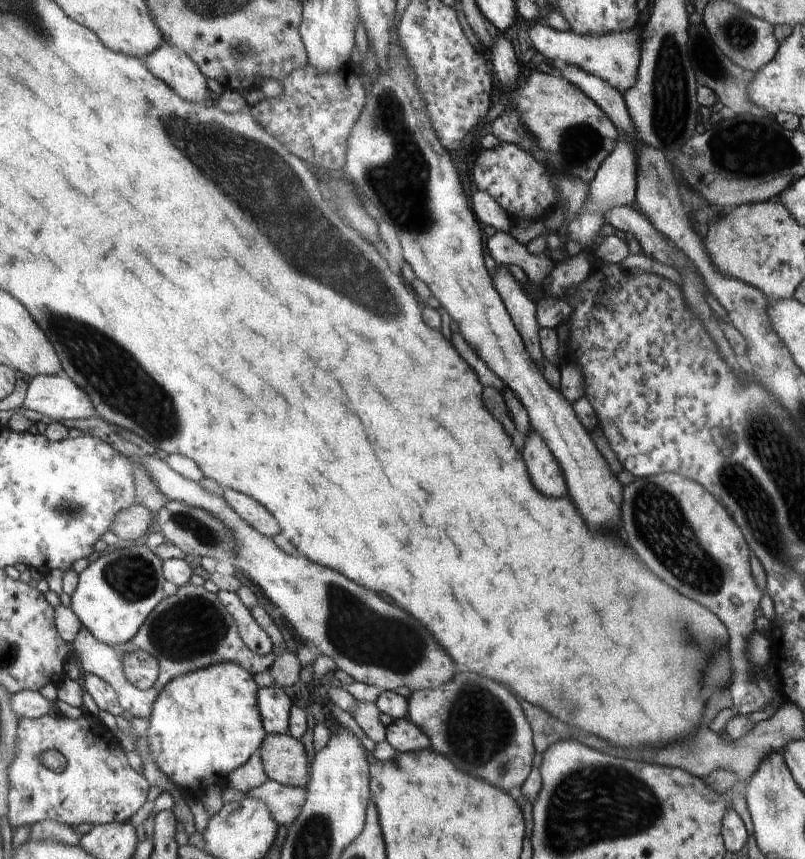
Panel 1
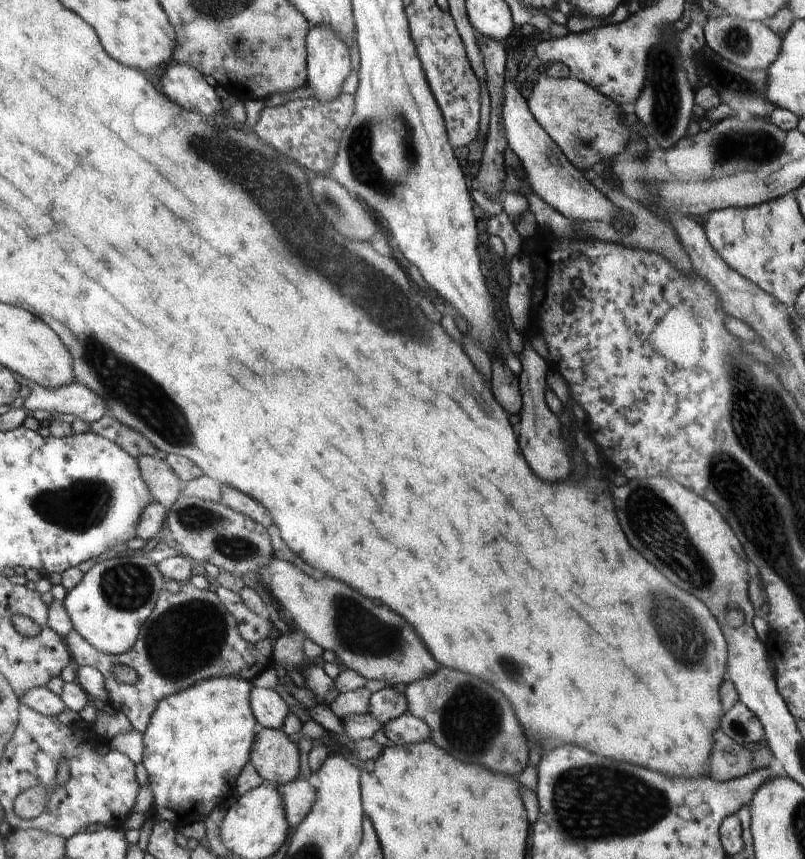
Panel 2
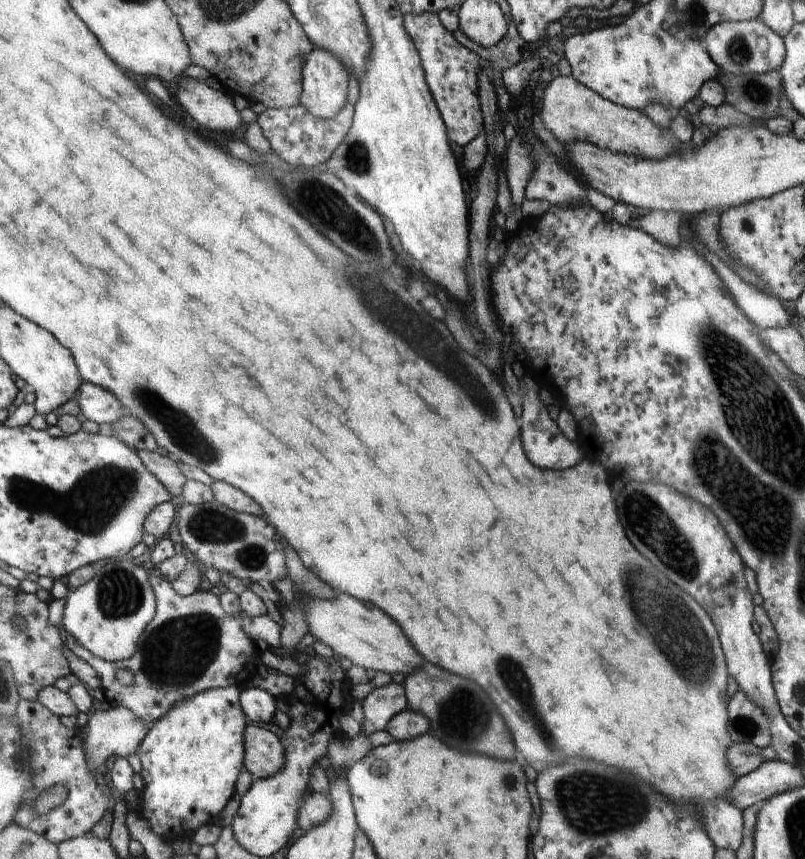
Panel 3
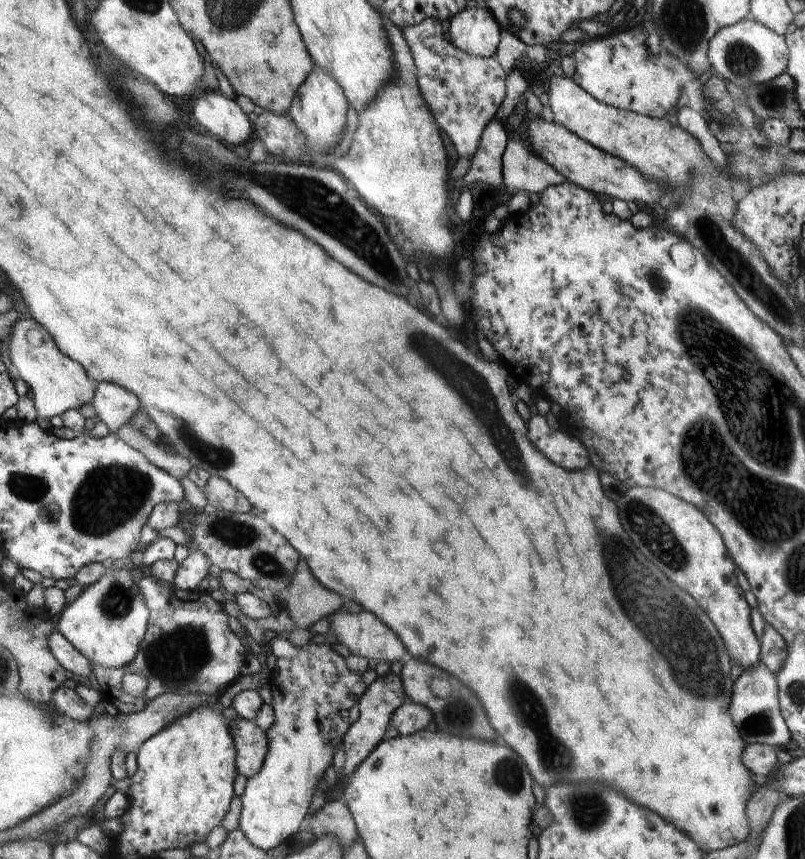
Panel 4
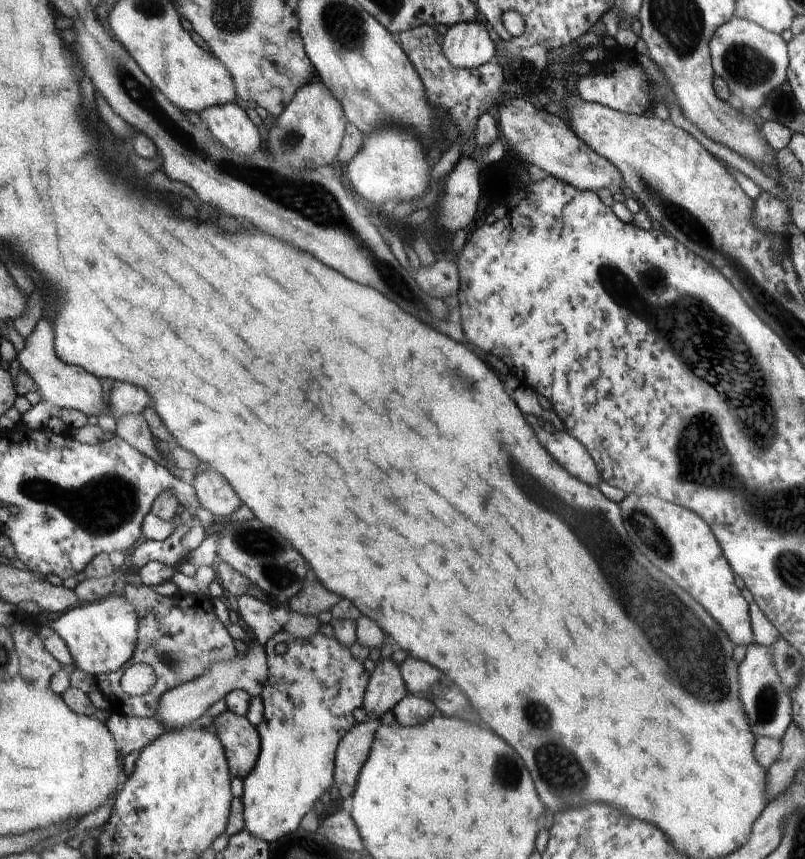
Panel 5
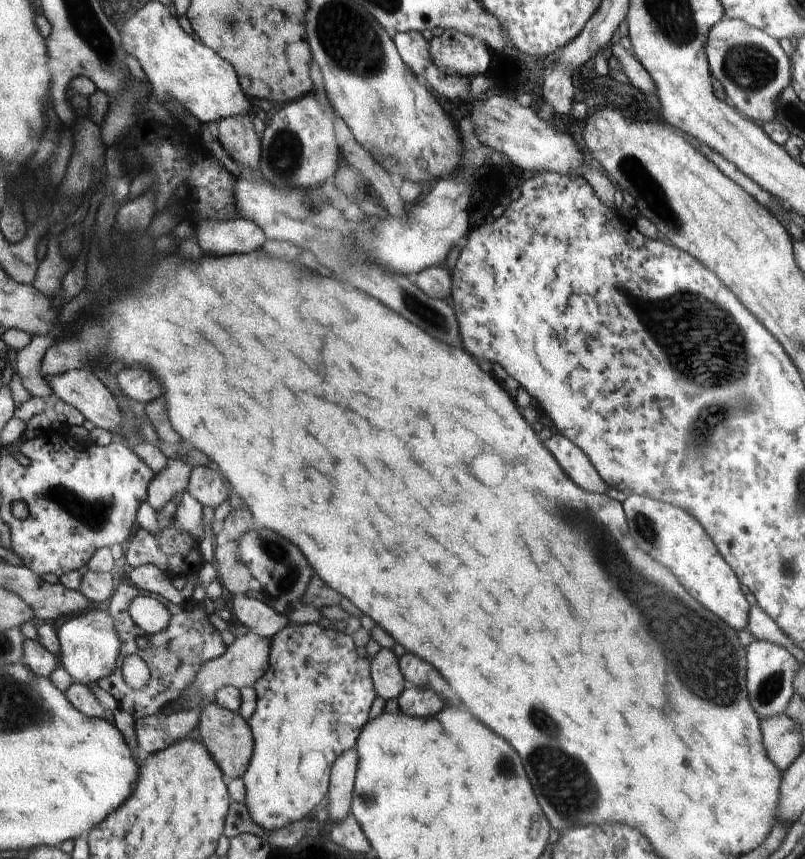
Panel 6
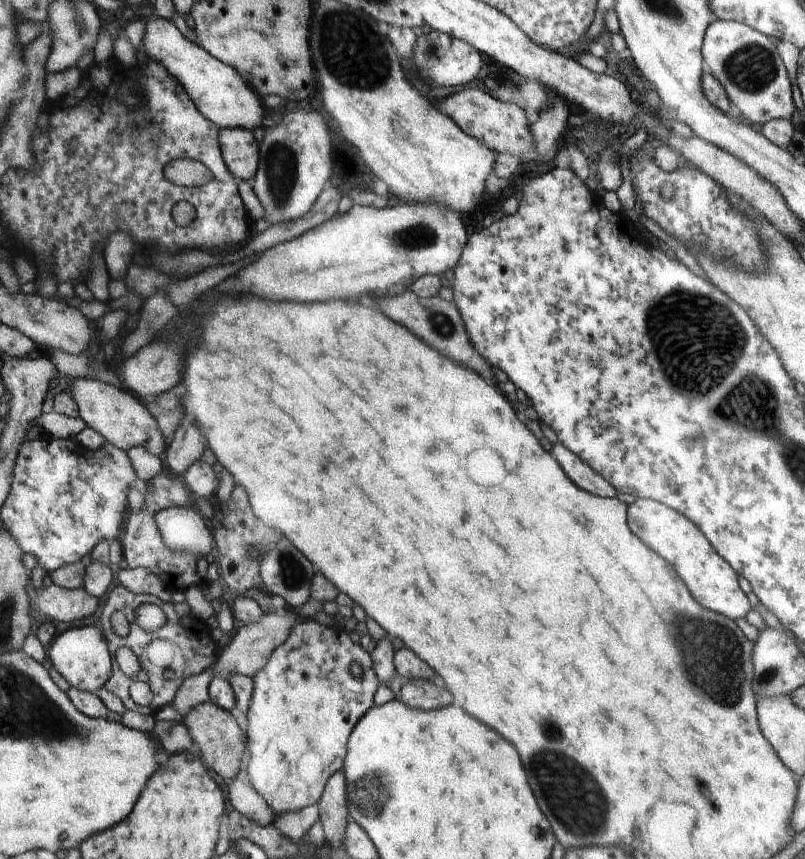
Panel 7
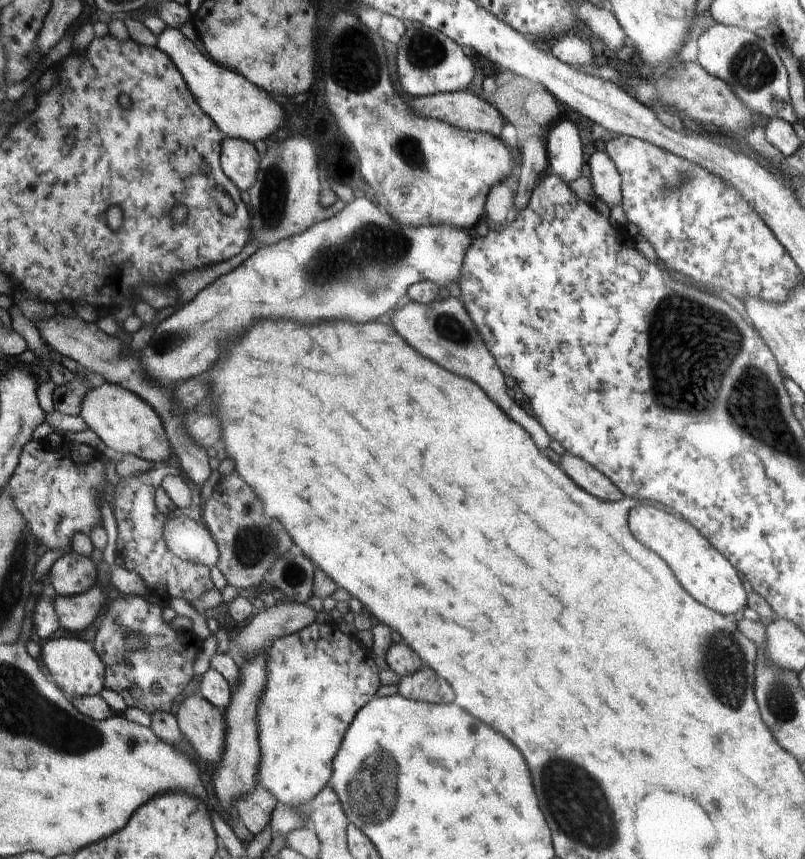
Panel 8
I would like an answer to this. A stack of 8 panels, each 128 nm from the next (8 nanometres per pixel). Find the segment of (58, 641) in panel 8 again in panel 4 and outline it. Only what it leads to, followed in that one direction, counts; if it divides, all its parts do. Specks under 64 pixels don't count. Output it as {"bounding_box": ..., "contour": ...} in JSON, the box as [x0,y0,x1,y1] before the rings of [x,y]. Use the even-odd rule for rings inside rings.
{"bounding_box":[56,563,152,668],"contour":[[[116,563],[102,576],[102,580],[86,587],[83,594],[56,620],[60,631],[92,664],[106,668],[125,667],[132,664],[141,652],[149,630],[152,611],[140,586],[134,582],[130,569]]]}

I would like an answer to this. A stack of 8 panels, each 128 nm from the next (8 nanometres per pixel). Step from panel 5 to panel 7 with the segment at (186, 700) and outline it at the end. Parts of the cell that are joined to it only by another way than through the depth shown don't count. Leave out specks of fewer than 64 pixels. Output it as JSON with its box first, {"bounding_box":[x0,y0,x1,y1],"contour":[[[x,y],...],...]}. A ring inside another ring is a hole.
{"bounding_box":[216,611,297,681],"contour":[[[278,611],[263,613],[262,618],[258,622],[244,625],[238,630],[230,646],[224,650],[224,654],[220,658],[220,664],[216,668],[218,675],[224,676],[229,681],[234,674],[244,674],[244,676],[252,678],[266,666],[270,654],[290,636],[290,630],[292,630],[292,626],[296,623],[297,614]]]}

